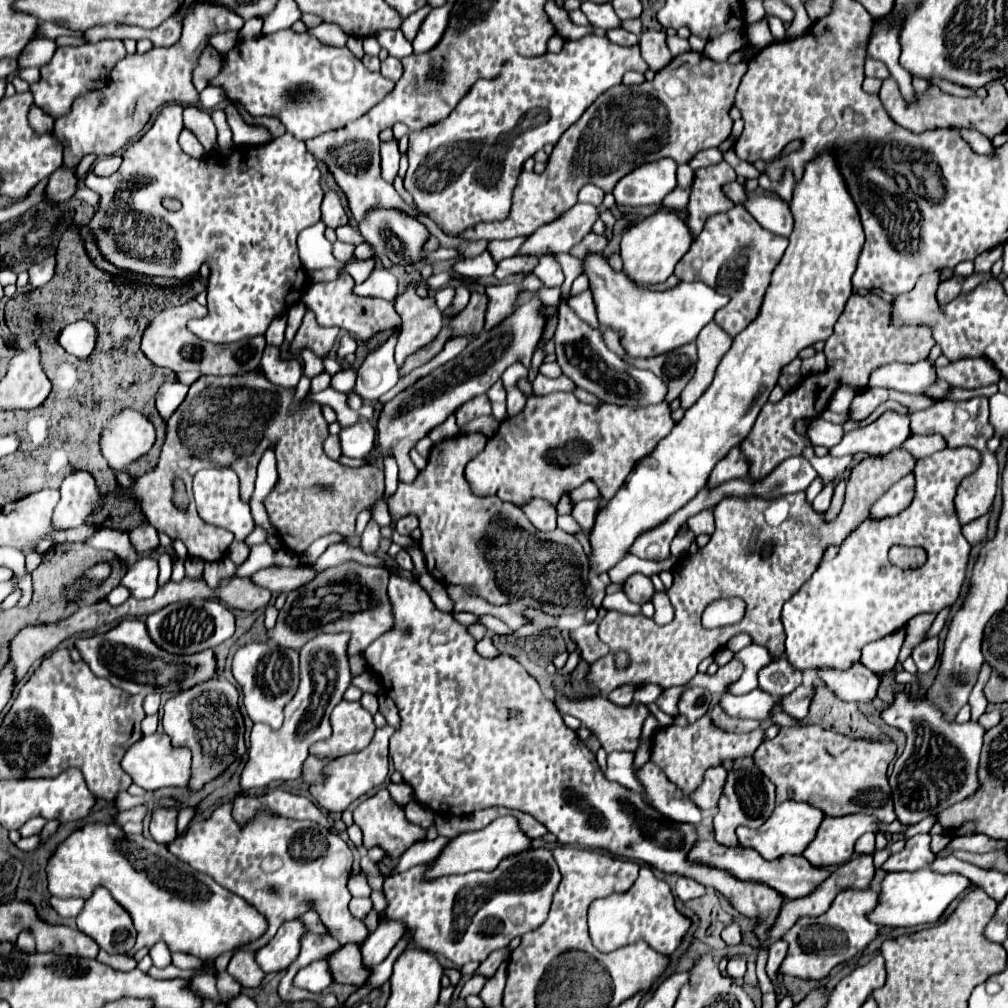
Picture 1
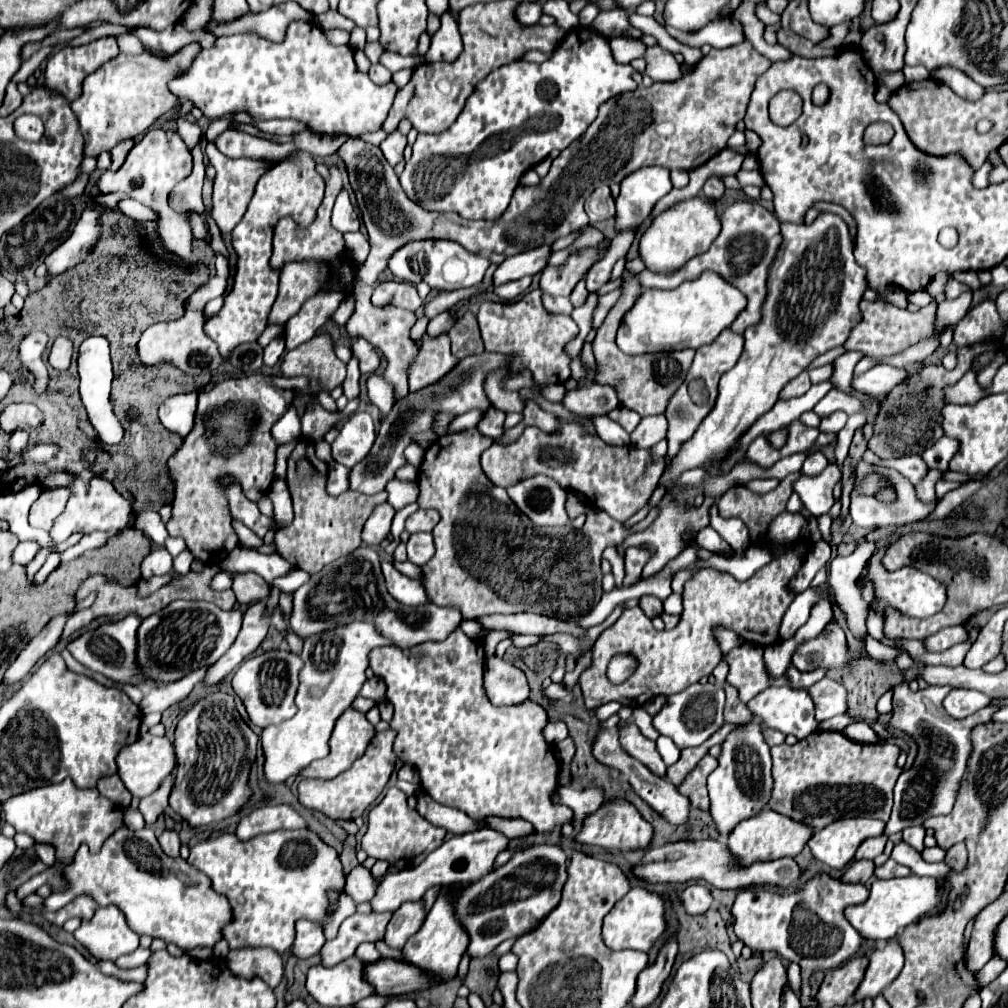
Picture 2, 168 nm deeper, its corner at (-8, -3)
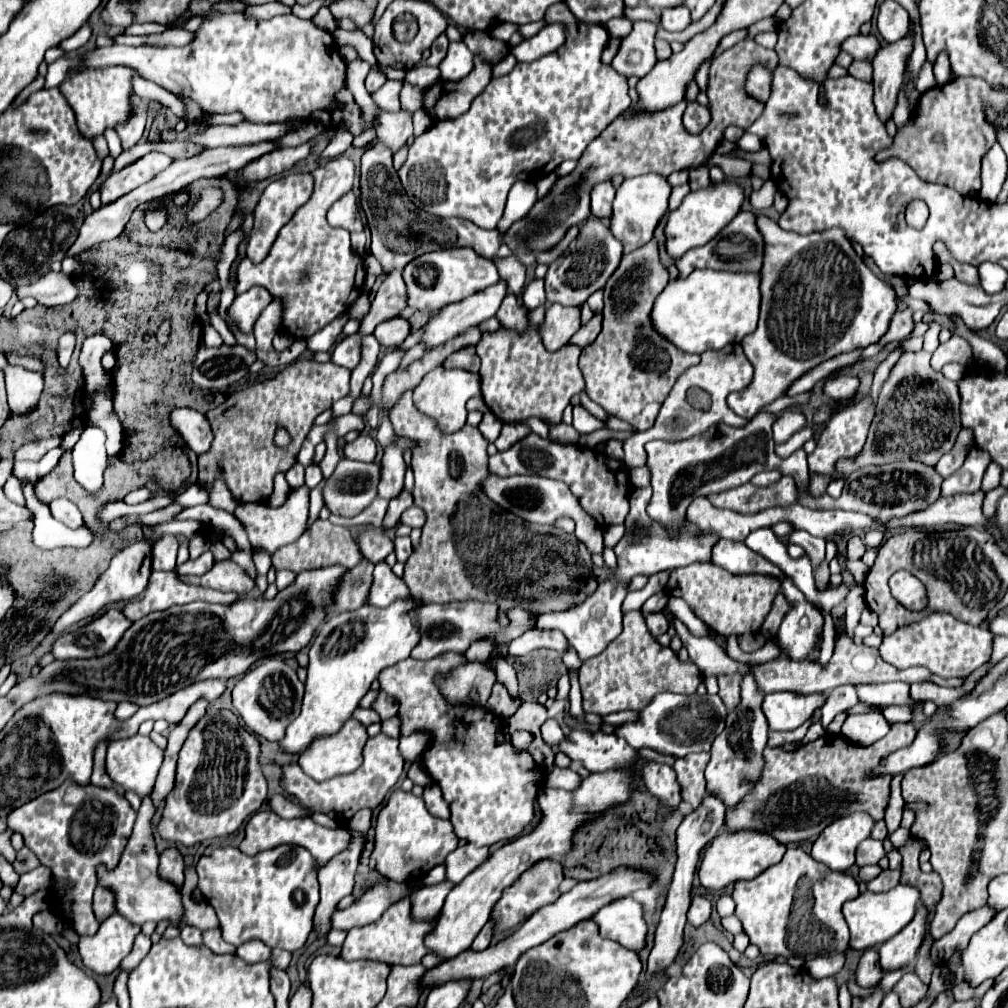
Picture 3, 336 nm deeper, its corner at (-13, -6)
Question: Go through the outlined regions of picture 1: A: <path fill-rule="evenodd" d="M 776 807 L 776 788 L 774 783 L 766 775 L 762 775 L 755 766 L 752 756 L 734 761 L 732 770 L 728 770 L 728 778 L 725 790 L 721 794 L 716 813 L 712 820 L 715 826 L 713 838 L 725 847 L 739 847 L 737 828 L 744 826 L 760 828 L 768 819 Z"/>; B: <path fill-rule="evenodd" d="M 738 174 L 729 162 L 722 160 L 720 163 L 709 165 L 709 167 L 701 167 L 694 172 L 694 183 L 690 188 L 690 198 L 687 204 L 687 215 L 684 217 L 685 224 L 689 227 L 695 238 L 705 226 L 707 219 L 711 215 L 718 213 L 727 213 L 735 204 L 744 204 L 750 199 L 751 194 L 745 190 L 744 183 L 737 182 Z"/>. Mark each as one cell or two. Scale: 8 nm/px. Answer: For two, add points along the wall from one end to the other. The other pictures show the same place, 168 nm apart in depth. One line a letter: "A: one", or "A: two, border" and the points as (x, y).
A: one
B: two, border (735, 181), (728, 182), (723, 187), (723, 191), (736, 203)

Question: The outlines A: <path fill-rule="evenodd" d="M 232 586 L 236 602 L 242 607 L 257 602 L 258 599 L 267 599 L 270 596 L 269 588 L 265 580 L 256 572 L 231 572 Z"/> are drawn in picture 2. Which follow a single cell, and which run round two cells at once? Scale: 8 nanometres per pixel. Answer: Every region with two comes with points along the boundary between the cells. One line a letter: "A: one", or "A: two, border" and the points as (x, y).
A: one

